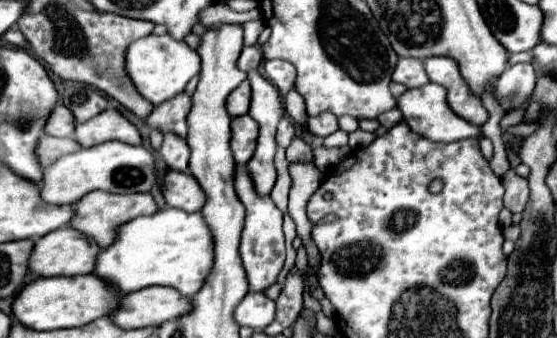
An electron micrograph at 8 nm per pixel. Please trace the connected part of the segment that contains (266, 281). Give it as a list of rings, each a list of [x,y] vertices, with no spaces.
[[[244,166],[234,168],[234,188],[240,198],[240,202],[246,208],[244,218],[244,230],[242,230],[242,242],[240,242],[240,258],[244,258],[244,270],[246,280],[250,286],[250,292],[264,292],[270,288],[286,258],[286,246],[284,246],[284,232],[282,232],[282,212],[276,208],[270,196],[256,194],[256,188],[252,188],[252,178],[248,178],[248,170]]]

